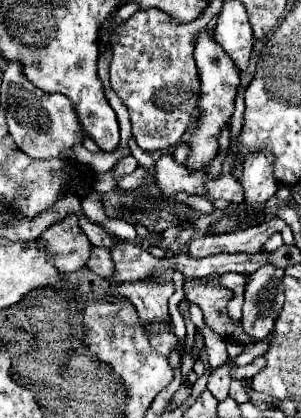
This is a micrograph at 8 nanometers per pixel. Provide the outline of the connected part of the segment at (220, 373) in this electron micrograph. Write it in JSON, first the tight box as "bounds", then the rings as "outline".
{"bounds":[208,364,232,400],"outline":[[[224,364],[224,366],[216,368],[216,370],[212,372],[210,380],[208,380],[208,390],[210,390],[218,400],[224,400],[224,398],[228,396],[228,388],[230,388],[230,382],[232,382],[230,370],[232,370],[232,366]]]}

